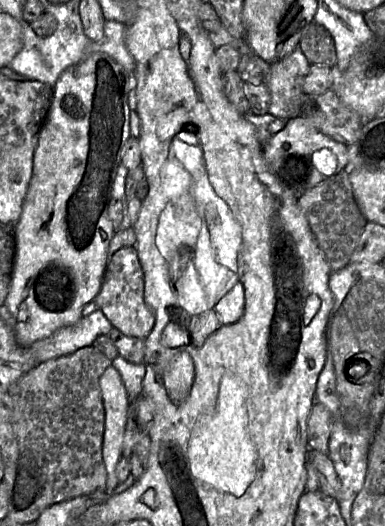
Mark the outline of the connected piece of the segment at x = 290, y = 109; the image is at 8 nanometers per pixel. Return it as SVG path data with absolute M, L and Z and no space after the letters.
M298 46L283 59L270 64L264 81L270 93L268 113L263 115L247 113L244 115L255 127L261 145L266 144L276 133L281 131L285 127L286 120L298 117L303 96L302 82L309 68L310 63Z

